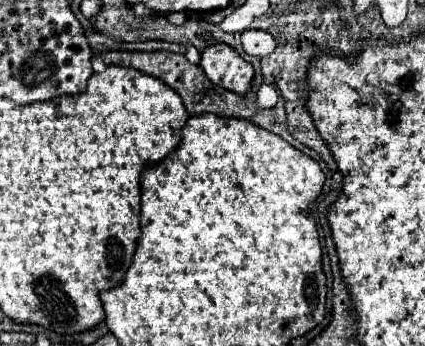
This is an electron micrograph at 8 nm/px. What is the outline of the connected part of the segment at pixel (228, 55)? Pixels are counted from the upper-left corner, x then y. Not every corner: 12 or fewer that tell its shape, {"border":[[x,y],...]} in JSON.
{"border":[[225,43],[201,51],[219,87],[245,95],[253,65]]}

